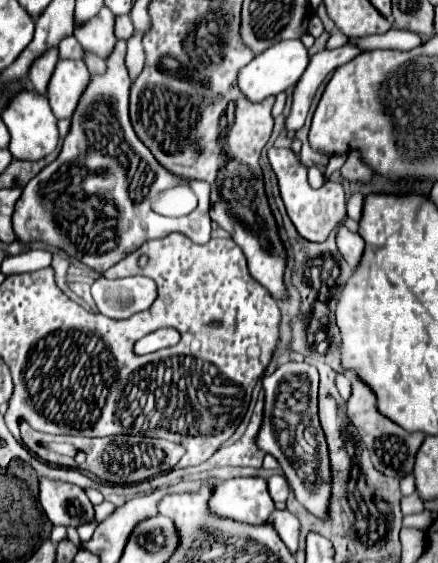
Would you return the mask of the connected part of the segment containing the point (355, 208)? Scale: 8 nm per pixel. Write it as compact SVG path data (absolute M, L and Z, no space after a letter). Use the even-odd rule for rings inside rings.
M354 192L348 202L346 202L346 210L348 210L348 216L354 218L354 220L360 220L360 214L362 214L362 204L364 204L364 196L360 192Z

